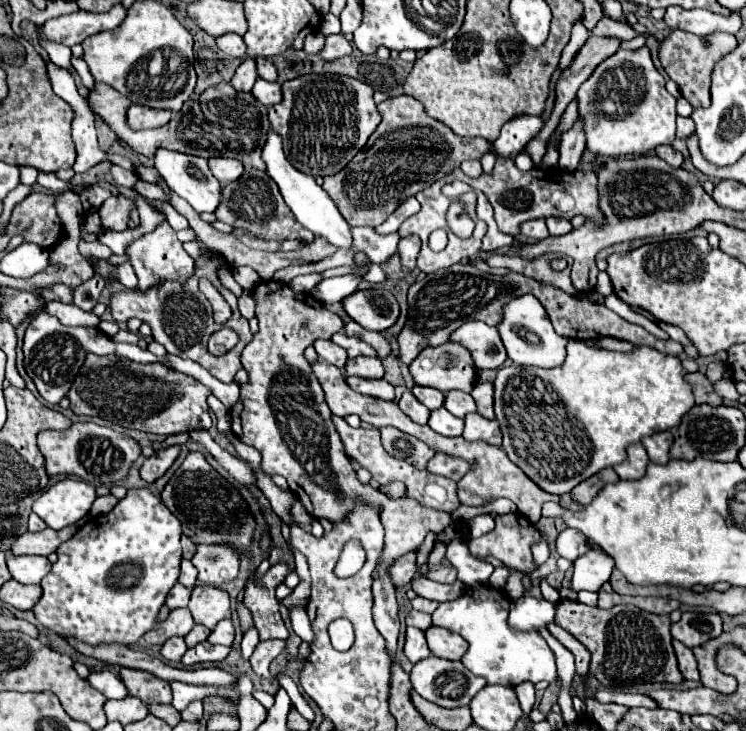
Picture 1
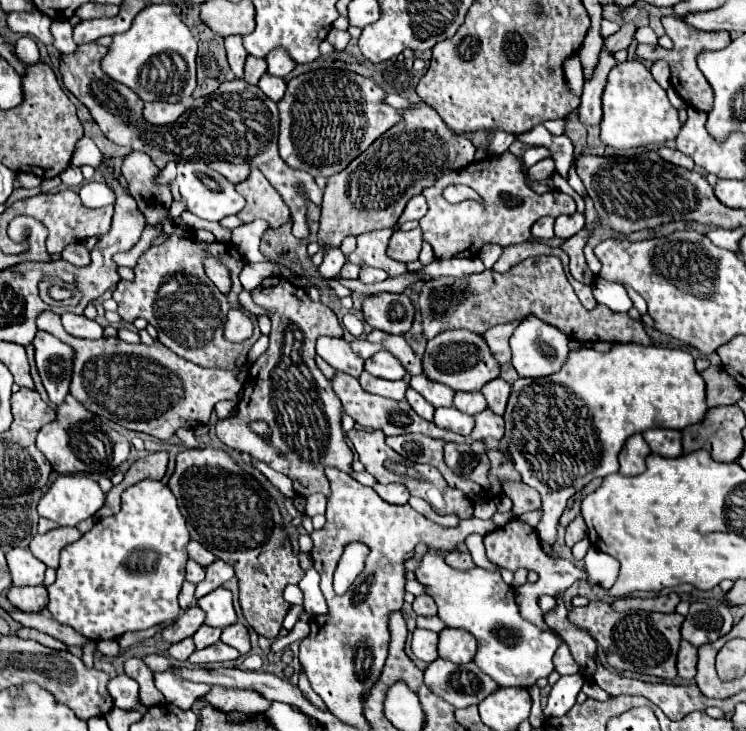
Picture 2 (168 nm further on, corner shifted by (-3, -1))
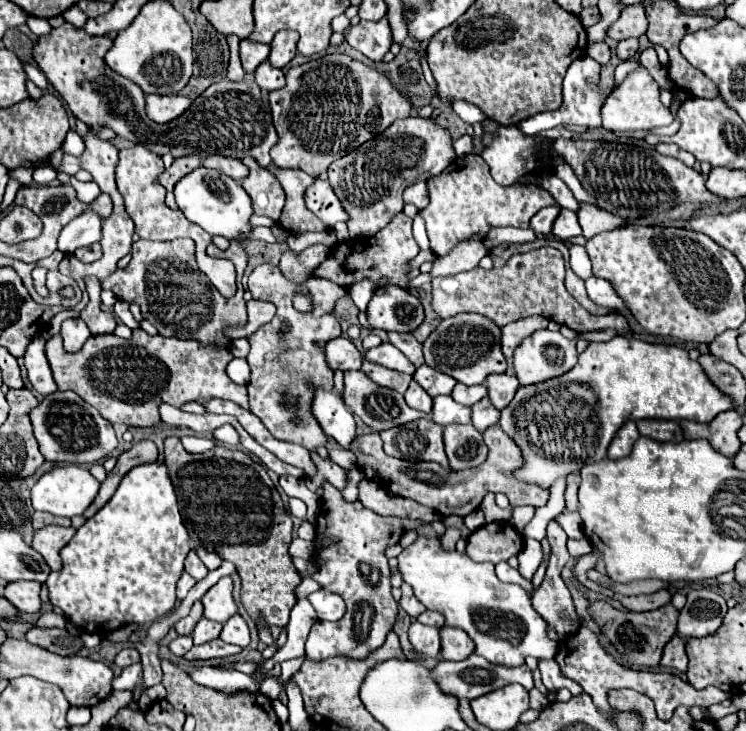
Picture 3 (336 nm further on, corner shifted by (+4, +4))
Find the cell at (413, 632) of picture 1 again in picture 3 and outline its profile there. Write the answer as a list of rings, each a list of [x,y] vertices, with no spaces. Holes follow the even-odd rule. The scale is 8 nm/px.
[[[413,621],[409,627],[409,641],[417,653],[423,657],[437,657],[439,655],[439,629],[437,627],[425,627],[423,623]]]

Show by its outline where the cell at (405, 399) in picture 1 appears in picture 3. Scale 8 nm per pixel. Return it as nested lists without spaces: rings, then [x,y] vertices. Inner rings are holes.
[[[411,381],[409,389],[405,391],[405,401],[407,401],[409,407],[413,407],[413,409],[419,409],[419,411],[423,411],[423,413],[431,413],[433,399],[419,387],[417,381]]]

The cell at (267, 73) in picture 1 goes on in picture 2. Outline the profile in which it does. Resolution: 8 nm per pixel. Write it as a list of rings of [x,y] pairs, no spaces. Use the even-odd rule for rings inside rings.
[[[282,46],[274,48],[272,54],[266,56],[266,60],[268,60],[268,74],[280,76],[280,78],[288,76],[288,74],[292,72],[292,68],[296,66],[296,62],[294,62],[292,56],[288,54],[288,50],[282,48]]]

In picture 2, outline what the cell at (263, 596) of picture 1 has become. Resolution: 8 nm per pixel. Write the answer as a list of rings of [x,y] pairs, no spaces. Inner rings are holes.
[[[200,448],[180,452],[176,456],[176,470],[170,476],[168,486],[178,500],[192,540],[200,542],[216,558],[234,566],[240,582],[240,606],[248,624],[260,636],[274,640],[282,628],[284,616],[290,610],[290,604],[284,600],[282,592],[288,584],[298,584],[304,576],[304,570],[298,564],[298,556],[292,552],[290,536],[284,532],[284,520],[278,502],[260,486],[260,482],[252,474],[244,472],[236,464],[236,460],[222,448]]]

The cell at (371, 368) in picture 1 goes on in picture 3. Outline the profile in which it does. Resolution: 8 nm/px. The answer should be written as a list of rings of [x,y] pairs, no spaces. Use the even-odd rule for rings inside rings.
[[[383,343],[375,349],[369,349],[365,353],[365,359],[371,363],[377,363],[381,367],[401,371],[401,373],[409,373],[409,375],[415,373],[415,367],[411,365],[411,361],[407,361],[407,357],[397,347],[393,347],[391,343]]]

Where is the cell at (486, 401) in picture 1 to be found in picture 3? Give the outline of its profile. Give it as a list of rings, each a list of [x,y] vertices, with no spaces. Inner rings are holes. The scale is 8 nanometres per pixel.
[[[489,375],[485,379],[485,387],[489,389],[489,399],[493,401],[493,407],[495,409],[503,409],[515,395],[517,387],[519,387],[519,381],[517,377],[513,375]]]

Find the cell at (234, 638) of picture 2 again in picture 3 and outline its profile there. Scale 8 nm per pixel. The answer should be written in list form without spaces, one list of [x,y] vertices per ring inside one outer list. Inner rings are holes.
[[[233,615],[221,629],[219,635],[225,643],[235,643],[239,647],[247,647],[249,645],[249,629],[247,623],[243,621],[241,615]]]

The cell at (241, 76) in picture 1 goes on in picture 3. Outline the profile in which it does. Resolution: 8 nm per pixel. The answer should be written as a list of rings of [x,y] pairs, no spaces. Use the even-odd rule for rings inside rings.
[[[243,39],[239,45],[239,53],[241,53],[241,63],[243,63],[245,73],[251,75],[257,69],[257,65],[261,65],[269,57],[269,45],[251,43],[251,41]]]

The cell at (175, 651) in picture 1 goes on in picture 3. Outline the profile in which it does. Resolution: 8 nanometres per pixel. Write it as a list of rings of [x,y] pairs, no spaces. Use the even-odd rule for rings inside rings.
[[[187,635],[187,637],[177,637],[177,639],[173,639],[173,641],[169,643],[169,651],[171,651],[173,655],[185,655],[191,647],[193,647],[193,641],[191,641],[189,635]]]

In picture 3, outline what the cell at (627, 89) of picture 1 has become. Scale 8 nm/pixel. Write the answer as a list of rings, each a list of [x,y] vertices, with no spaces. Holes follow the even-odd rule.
[[[645,67],[629,73],[623,83],[619,83],[601,107],[603,129],[609,131],[649,131],[653,127],[663,127],[673,123],[671,109],[659,101],[659,85],[649,75]]]

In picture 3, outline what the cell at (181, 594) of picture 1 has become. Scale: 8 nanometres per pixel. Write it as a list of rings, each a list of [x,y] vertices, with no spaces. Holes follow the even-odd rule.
[[[183,573],[183,575],[181,575],[181,579],[177,581],[177,599],[179,599],[179,601],[181,601],[181,599],[185,599],[187,591],[189,591],[193,585],[195,585],[195,579],[193,579],[191,575]]]

